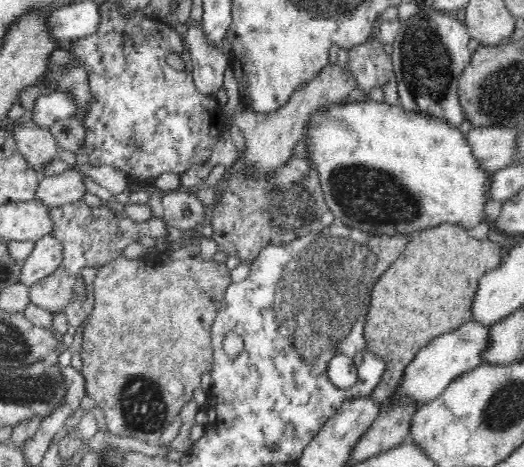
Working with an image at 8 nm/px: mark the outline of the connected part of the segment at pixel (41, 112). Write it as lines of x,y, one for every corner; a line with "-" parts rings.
58,88
51,94
41,94
31,107
33,111
31,123
45,129
49,129
57,120
75,117
78,112
72,96
59,92

